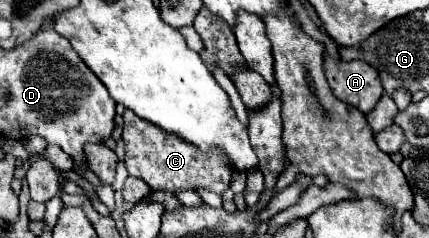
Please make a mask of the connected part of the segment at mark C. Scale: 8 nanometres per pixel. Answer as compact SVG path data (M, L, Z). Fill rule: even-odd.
M126 109L122 117L124 117L122 139L126 143L124 163L132 177L140 177L152 189L162 189L162 191L208 187L216 193L222 193L224 189L230 187L232 167L224 153L220 153L220 151L202 153L198 147L190 145L188 141L174 137L172 133L160 129L154 123L148 123L146 119L140 119L130 109ZM198 151L200 151L200 163L198 163Z

